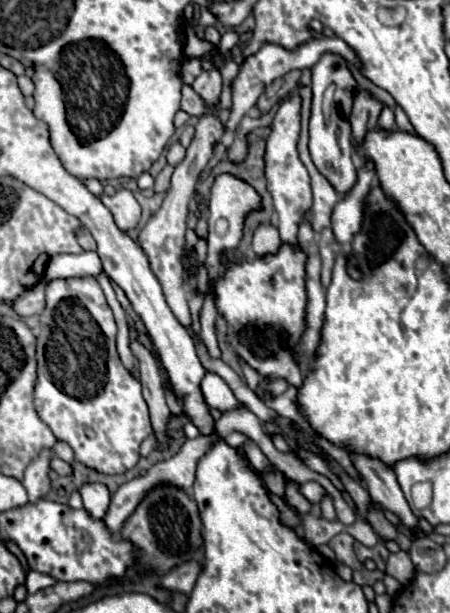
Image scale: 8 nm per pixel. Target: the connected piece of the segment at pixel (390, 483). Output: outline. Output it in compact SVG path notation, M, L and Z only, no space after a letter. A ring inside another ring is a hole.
M350 452L350 458L352 458L354 468L362 474L362 478L366 482L366 490L372 496L372 500L376 500L382 508L398 514L406 528L416 528L418 526L416 516L408 508L404 494L398 488L394 470L388 464L384 464L382 460L370 458L364 454Z

